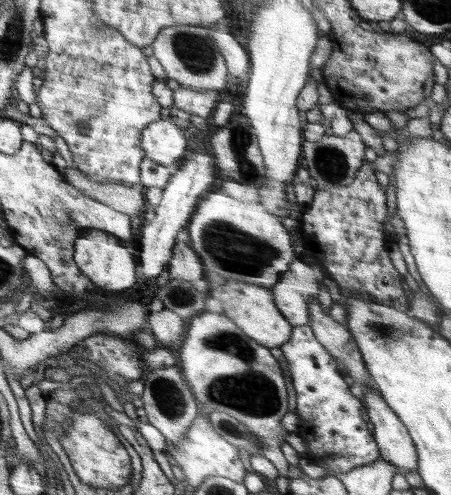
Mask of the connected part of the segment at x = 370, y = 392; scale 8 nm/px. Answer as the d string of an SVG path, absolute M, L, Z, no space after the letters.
M364 387L369 419L375 424L375 442L379 444L380 455L392 463L400 474L417 472L419 459L407 426L399 415L387 405L376 387Z

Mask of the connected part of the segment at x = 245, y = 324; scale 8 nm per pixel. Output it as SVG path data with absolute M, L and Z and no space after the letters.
M228 282L222 288L214 288L214 298L222 300L224 314L232 318L240 329L249 337L266 346L268 349L281 348L290 341L294 327L275 306L275 298L270 288L262 288L255 284L240 284L240 282Z

